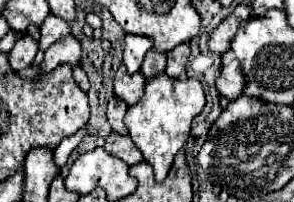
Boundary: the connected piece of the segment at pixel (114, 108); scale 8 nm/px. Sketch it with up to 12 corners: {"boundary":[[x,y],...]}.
{"boundary":[[111,98],[107,118],[115,132],[127,134],[123,116],[127,106],[121,98]]}

